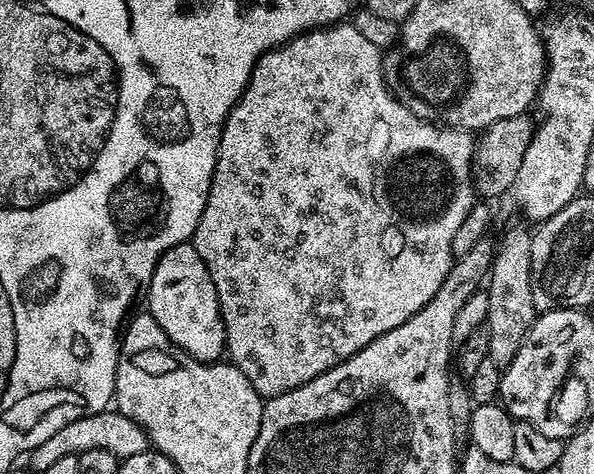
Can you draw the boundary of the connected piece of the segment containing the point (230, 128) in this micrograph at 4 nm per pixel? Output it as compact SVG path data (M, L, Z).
M336 24L296 34L282 46L262 54L243 95L223 121L219 151L215 153L215 171L205 200L205 212L201 212L201 220L195 229L193 245L201 260L205 260L211 283L217 288L227 337L226 357L230 365L245 372L249 384L264 399L276 398L278 394L305 385L349 356L361 352L361 348L377 340L377 336L393 332L393 328L405 324L409 316L421 312L421 308L433 300L433 292L441 288L441 280L445 280L449 272L453 261L453 236L477 201L473 185L476 139L470 130L448 128L426 117L418 118L406 101L398 102L394 97L398 98L387 85L385 58L380 47L365 40L355 25Z

